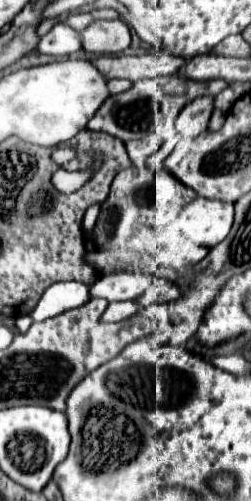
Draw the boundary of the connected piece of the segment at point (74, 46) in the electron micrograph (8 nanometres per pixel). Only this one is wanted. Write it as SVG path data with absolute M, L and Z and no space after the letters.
M54 24L52 30L44 34L38 42L38 52L52 56L66 56L78 52L80 48L82 48L80 32L76 32L68 24Z

